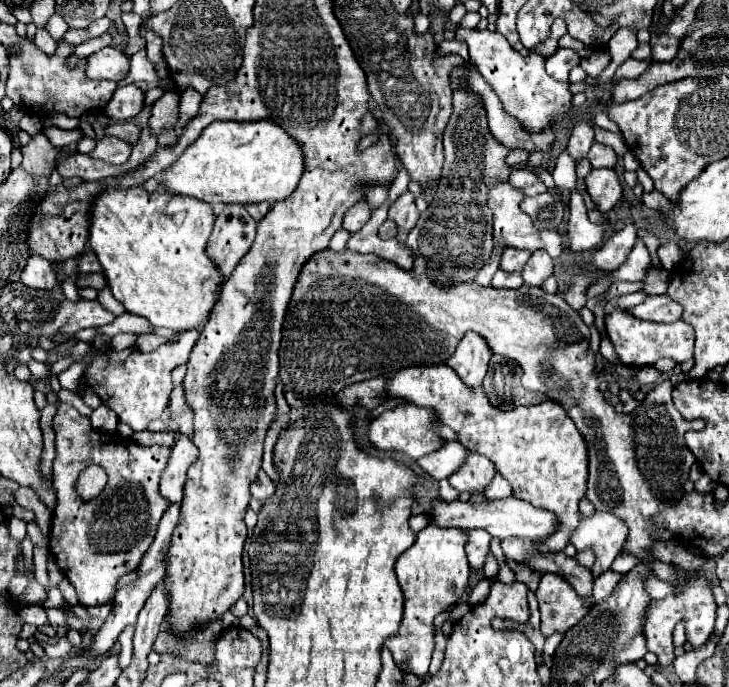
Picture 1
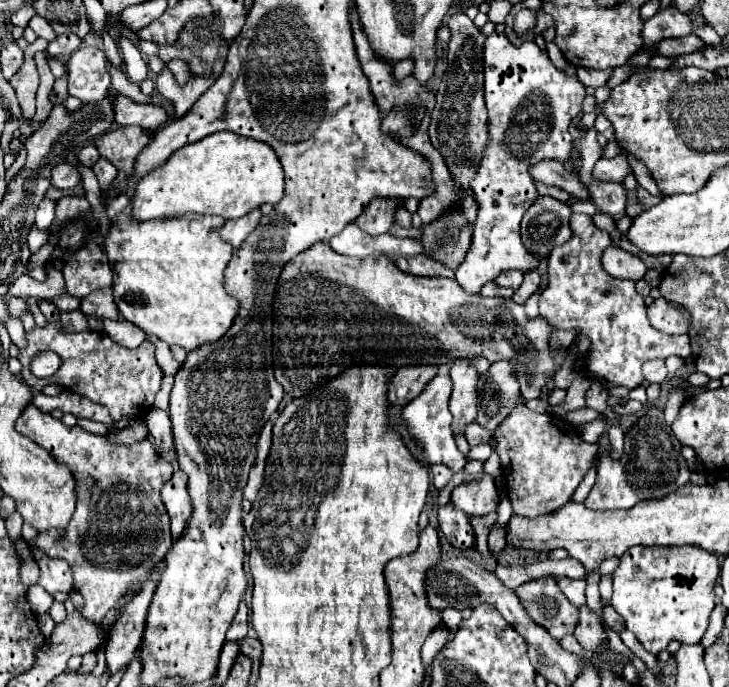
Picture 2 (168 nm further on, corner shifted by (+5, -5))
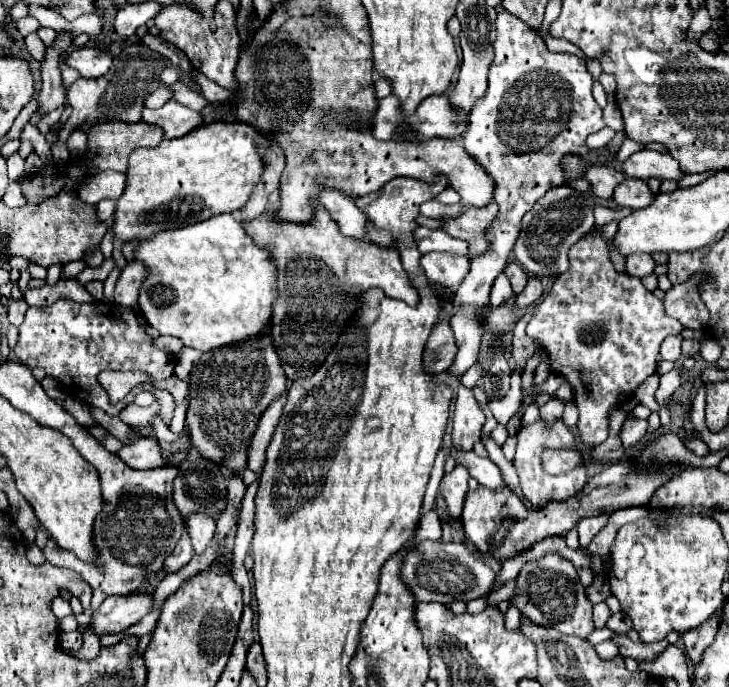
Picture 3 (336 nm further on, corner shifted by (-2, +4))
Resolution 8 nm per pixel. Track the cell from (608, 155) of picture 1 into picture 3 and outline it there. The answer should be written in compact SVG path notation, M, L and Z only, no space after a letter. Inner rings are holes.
M653 150L635 152L621 164L621 170L625 172L625 176L639 180L649 180L649 178L679 180L683 176L679 162L671 158L671 154L661 154Z

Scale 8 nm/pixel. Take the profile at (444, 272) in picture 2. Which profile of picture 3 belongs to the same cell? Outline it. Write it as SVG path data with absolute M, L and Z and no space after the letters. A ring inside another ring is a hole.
M429 252L421 256L421 268L429 282L443 286L447 294L453 296L469 270L469 258L453 256L447 252Z

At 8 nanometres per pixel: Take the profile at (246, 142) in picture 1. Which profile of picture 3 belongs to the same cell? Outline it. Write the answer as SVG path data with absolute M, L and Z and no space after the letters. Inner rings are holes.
M215 120L181 138L163 140L155 148L137 148L129 158L127 188L115 210L115 238L121 242L139 242L161 230L241 210L265 170L265 158L257 154L257 142L261 138L257 138L253 126Z

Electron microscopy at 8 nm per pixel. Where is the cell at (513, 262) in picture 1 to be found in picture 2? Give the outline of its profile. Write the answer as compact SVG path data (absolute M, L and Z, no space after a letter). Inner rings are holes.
M508 271L508 273L498 275L496 283L498 283L500 287L510 287L510 289L516 291L516 289L522 285L522 277L524 277L522 271Z

